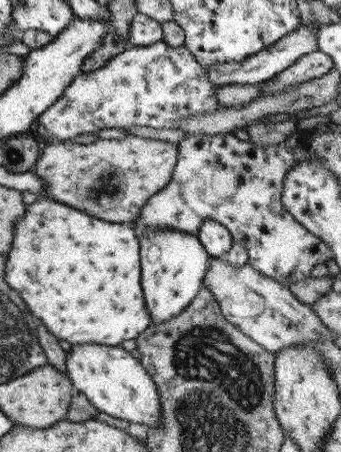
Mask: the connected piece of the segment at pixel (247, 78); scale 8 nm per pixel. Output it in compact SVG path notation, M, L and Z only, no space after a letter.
M309 22L309 24L300 24L296 30L293 30L293 33L287 34L283 39L279 39L265 50L249 55L242 61L211 63L209 67L205 68L205 76L207 76L207 80L209 80L215 88L227 84L246 85L263 83L275 76L275 74L285 70L287 66L293 64L301 55L315 51L315 49L317 49L317 42L315 42L314 35L321 25L322 24L313 24L313 22Z

